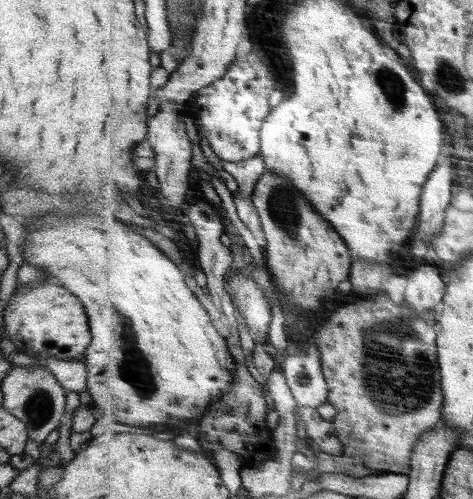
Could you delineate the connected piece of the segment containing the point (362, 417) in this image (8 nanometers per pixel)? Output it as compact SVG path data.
M387 293L367 296L355 303L346 303L337 309L315 335L319 353L322 353L323 368L329 383L329 398L338 411L334 418L338 435L344 444L341 455L321 452L317 456L320 465L307 471L310 480L318 480L327 472L347 473L352 477L368 475L406 474L414 469L414 450L428 432L443 422L445 395L441 384L439 366L438 334L441 309L419 314L408 301L403 305L395 302Z

